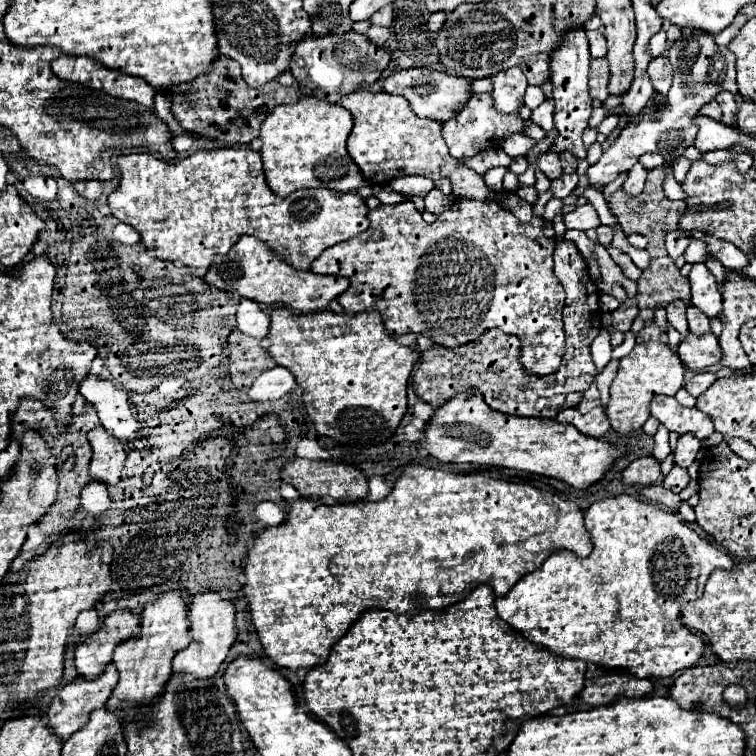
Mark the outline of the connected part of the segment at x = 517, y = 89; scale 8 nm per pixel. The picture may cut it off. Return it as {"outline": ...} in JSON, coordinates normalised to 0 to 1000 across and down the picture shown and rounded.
{"outline":[[[685,89],[669,91],[664,97],[656,97],[653,102],[648,102],[653,110],[653,120],[651,120],[651,131],[659,147],[688,147],[688,142],[693,139],[693,123],[698,115],[698,107],[693,102],[693,97]]]}

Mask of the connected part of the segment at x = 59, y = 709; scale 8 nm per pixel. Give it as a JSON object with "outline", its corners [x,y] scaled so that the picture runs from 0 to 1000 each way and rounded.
{"outline":[[[143,877],[140,885],[138,885],[138,890],[135,890],[132,896],[127,896],[127,898],[122,898],[122,901],[108,898],[108,896],[101,896],[101,898],[93,901],[87,909],[82,909],[82,911],[77,914],[77,919],[71,922],[69,933],[66,933],[63,940],[61,940],[69,967],[71,967],[82,980],[87,980],[98,967],[103,967],[106,962],[114,959],[116,946],[119,946],[124,938],[140,933],[140,927],[143,927],[143,922],[148,919],[148,911],[153,909],[156,899],[157,893],[151,877]]]}

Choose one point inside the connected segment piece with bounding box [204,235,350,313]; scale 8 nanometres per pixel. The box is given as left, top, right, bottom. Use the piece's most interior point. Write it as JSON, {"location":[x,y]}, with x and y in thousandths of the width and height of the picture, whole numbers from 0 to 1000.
{"location":[329,357]}

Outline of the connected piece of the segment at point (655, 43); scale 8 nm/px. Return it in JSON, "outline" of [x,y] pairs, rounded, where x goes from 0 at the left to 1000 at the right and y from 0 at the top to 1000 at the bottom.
{"outline":[[[870,41],[860,52],[860,70],[862,70],[862,75],[870,75],[870,73],[876,73],[878,65],[881,65],[881,44],[878,41]]]}

